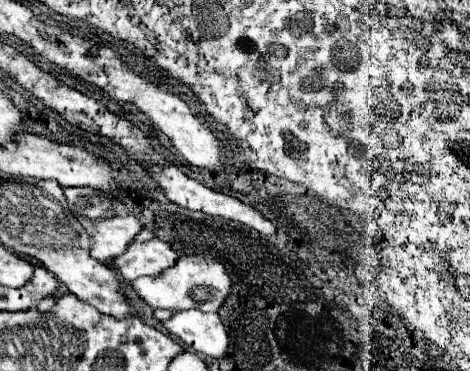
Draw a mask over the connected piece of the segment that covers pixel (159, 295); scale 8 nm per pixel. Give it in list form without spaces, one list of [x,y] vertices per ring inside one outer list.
[[[180,256],[178,262],[170,268],[166,268],[156,278],[142,276],[134,282],[130,282],[134,292],[152,308],[168,308],[172,312],[198,308],[202,312],[218,312],[224,298],[230,292],[230,278],[224,272],[224,266],[216,262],[212,256]]]

